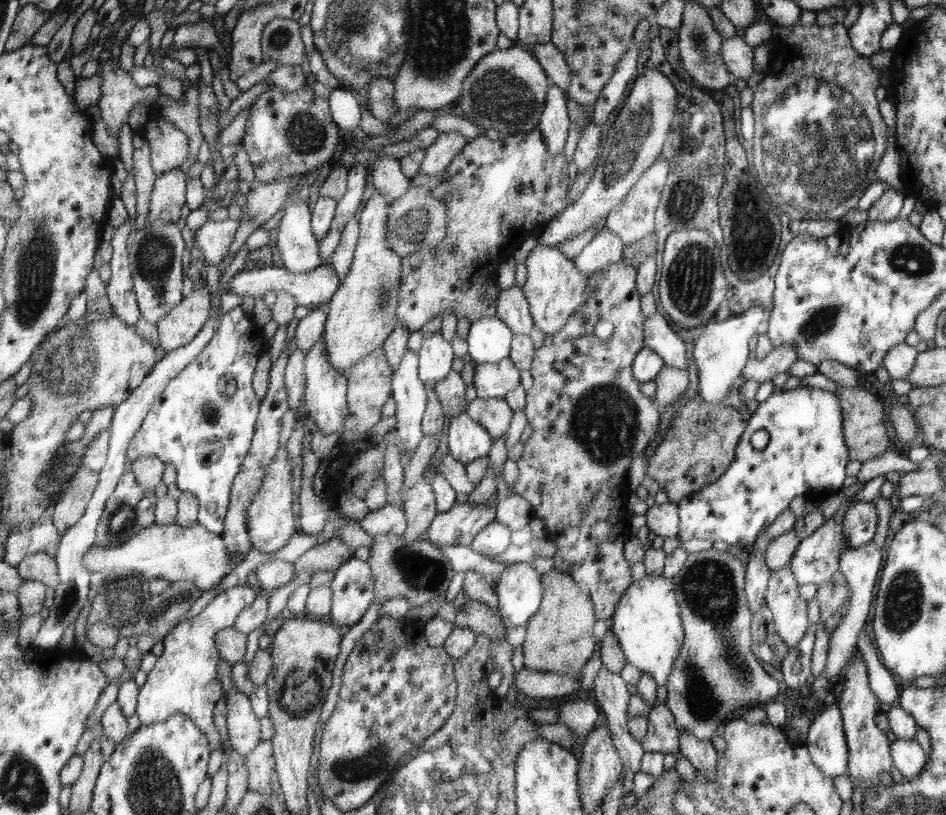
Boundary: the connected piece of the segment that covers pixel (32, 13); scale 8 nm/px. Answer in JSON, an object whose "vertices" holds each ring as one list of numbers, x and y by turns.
{"vertices":[[30,4,20,9,12,26,12,37,8,42,7,52,14,52,31,45,32,37,50,19,50,16,51,11,43,11]]}

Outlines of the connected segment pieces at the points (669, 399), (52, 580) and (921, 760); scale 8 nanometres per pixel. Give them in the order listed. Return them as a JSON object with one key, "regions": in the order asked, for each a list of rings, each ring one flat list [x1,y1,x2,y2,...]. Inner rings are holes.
{"regions":[[[664,364,661,373,654,380,657,384,654,404,662,409,665,406,676,404,686,394,686,390,690,386,688,380,690,378,687,370,672,368]],[[42,552,26,556,17,564,16,568,19,569,21,577,41,580,47,588,56,590,60,582,56,565,53,556]],[[897,738,890,748,893,765,906,779,920,776,927,761,927,754,916,739]]]}

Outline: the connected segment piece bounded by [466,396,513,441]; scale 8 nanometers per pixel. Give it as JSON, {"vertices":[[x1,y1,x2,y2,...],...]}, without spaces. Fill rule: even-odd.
{"vertices":[[471,396,466,413,480,423,493,438,503,436,509,429,513,411,505,400,478,400]]}

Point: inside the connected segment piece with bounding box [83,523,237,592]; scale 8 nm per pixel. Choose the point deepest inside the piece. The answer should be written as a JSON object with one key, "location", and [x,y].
{"location":[173,553]}

